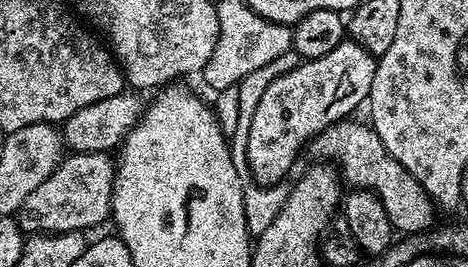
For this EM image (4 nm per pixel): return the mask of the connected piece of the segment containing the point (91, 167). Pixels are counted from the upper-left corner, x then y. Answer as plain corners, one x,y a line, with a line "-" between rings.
68,153
59,167
25,196
23,206
17,211
18,224
27,236
64,234
74,230
87,232
90,226
108,221
114,179
115,162
110,153

